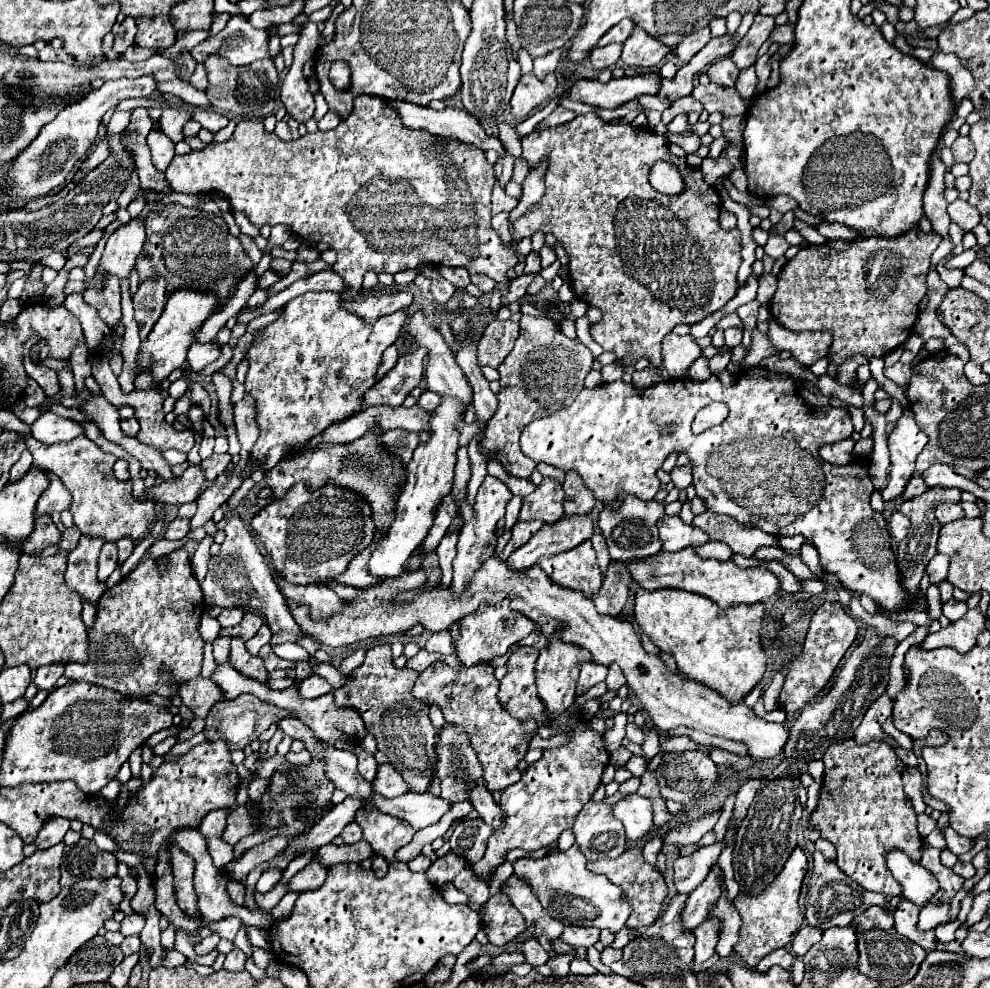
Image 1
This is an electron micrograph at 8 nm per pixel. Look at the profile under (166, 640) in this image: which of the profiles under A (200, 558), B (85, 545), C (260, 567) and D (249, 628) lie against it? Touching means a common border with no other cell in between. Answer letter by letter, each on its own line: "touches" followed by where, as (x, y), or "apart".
A: touches (192, 572)
B: touches (100, 597)
C: touches (202, 595)
D: apart

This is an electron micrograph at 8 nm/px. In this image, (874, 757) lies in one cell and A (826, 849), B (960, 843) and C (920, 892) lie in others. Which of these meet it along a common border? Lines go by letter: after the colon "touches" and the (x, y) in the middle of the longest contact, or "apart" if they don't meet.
A: touches (830, 843)
B: apart
C: touches (889, 869)

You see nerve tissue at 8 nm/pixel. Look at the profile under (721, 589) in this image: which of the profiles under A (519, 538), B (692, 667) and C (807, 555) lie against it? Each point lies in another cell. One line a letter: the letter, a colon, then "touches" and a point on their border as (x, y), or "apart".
A: apart
B: touches (697, 593)
C: apart

